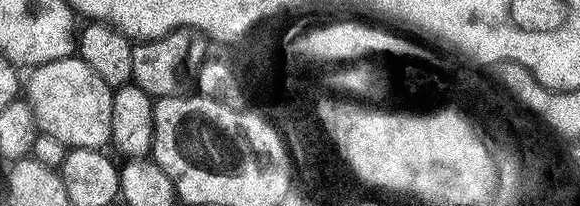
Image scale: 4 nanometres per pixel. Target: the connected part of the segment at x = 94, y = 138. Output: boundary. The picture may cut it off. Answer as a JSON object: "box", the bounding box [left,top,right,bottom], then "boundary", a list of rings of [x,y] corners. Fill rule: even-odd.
{"box":[24,55,114,149],"boundary":[[[71,55],[64,59],[33,66],[29,73],[30,78],[27,81],[25,78],[24,81],[24,99],[30,105],[39,133],[52,135],[52,139],[58,139],[70,149],[102,149],[109,142],[114,95],[104,83],[104,79],[100,79],[100,75],[96,75],[96,71],[88,67],[88,63],[84,63],[77,55]]]}

